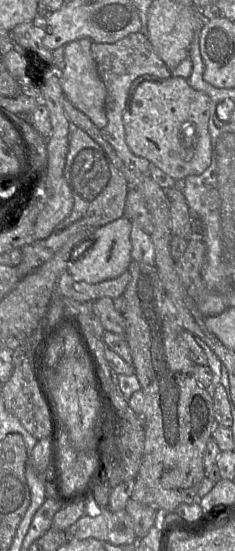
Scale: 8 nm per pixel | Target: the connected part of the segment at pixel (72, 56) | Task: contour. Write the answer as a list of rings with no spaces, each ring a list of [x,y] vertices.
[[[81,38],[65,45],[64,61],[65,67],[60,72],[60,84],[64,95],[72,105],[83,112],[98,129],[103,129],[107,125],[105,112],[105,101],[107,90],[100,78],[96,62],[91,52],[93,40]]]

